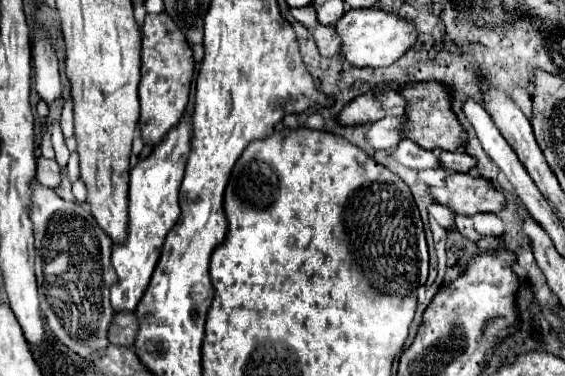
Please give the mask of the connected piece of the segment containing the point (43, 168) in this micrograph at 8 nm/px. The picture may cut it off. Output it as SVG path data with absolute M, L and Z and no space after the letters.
M45 157L37 159L37 179L41 185L45 185L49 189L57 189L61 185L63 175L61 175L61 169L55 163L55 159L45 159Z

